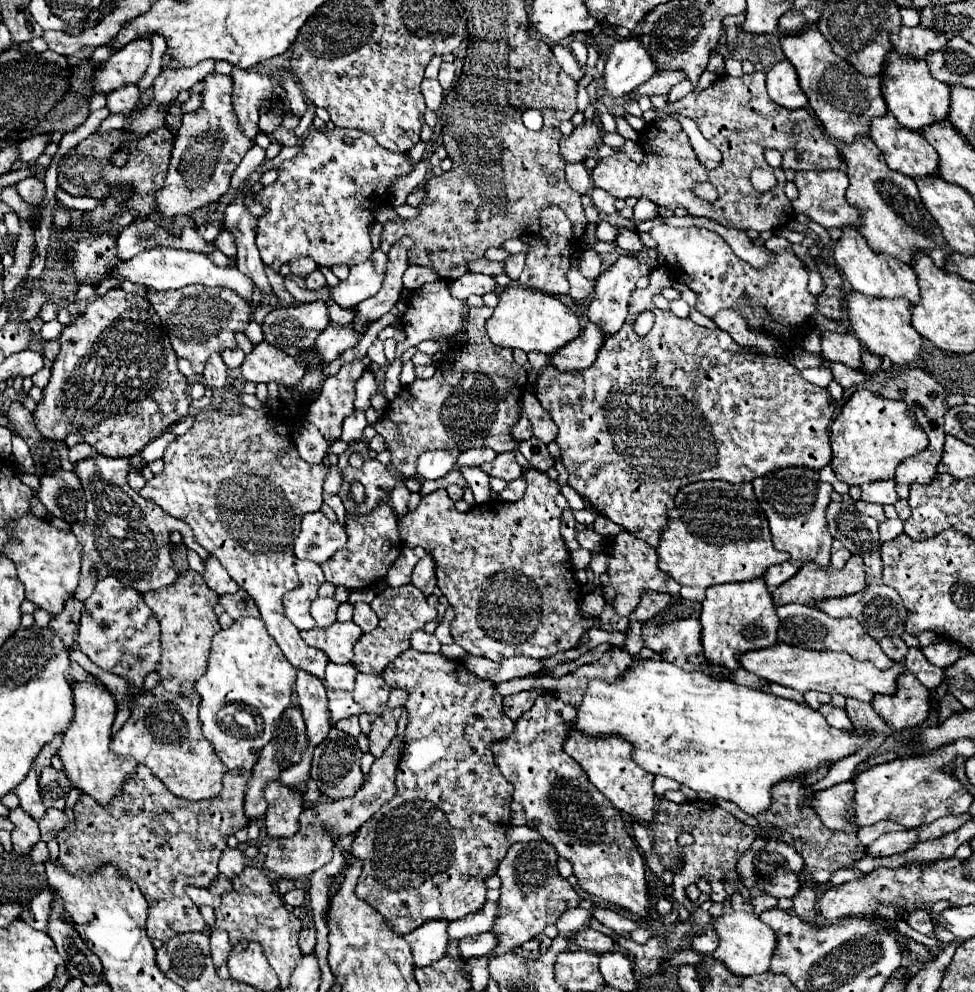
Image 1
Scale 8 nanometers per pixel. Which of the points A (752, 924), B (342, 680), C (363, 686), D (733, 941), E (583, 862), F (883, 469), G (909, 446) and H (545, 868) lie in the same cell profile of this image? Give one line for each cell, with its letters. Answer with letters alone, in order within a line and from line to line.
A D
B
C
E
F G
H

